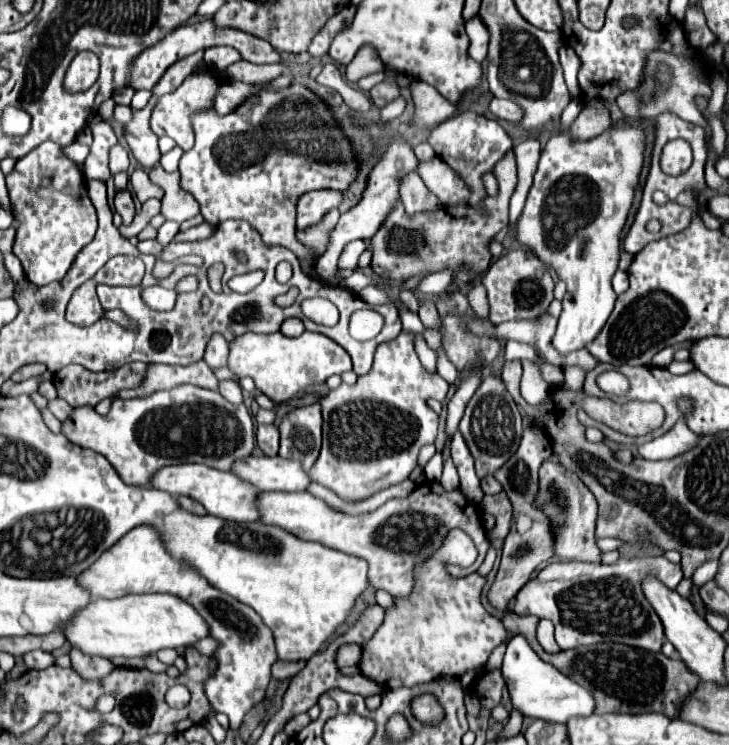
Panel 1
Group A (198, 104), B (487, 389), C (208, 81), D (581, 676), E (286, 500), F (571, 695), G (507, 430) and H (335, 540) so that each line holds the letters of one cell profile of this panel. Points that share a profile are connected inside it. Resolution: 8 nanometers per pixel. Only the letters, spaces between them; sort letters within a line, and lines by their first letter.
A C
B G
D
E H
F

